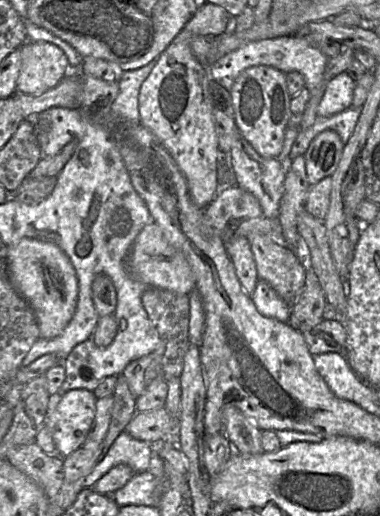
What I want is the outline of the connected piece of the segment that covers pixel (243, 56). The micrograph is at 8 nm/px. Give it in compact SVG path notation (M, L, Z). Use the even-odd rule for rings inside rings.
M299 35L282 36L249 42L244 46L229 52L208 66L210 79L213 79L227 90L230 90L235 79L245 69L252 66L266 65L274 67L284 73L297 71L305 78L305 87L310 93L324 81L324 72L328 57L312 43Z

